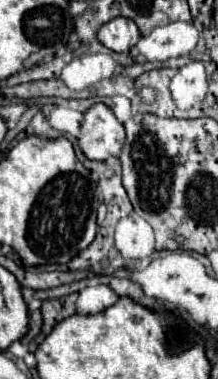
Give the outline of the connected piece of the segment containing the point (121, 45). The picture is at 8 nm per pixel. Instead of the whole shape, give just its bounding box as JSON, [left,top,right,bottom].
[98,17,140,53]

